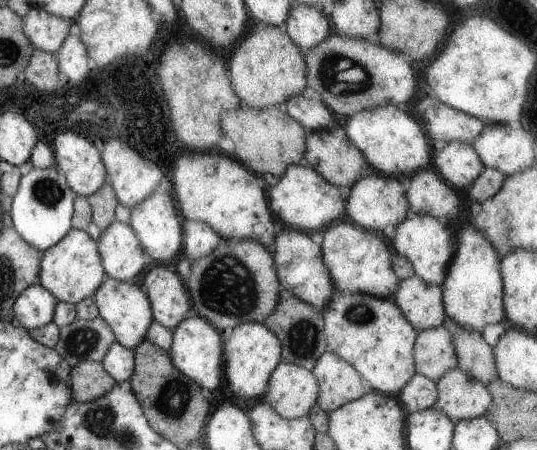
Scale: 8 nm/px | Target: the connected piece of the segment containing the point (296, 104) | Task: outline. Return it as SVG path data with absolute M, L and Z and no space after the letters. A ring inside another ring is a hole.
M292 95L284 102L286 113L304 125L307 131L324 131L339 127L336 119L322 101L312 100L301 95Z

